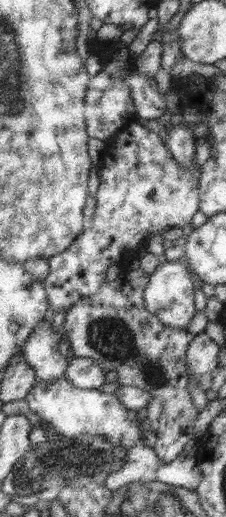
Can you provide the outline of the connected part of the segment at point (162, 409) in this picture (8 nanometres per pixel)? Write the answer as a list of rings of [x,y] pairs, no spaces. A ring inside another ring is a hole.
[[[140,268],[131,272],[121,271],[115,280],[105,281],[93,296],[76,302],[68,309],[61,328],[75,356],[91,358],[105,370],[116,372],[121,385],[141,388],[153,395],[152,401],[145,406],[146,418],[151,431],[159,438],[154,447],[155,452],[164,463],[169,463],[181,458],[179,454],[185,450],[187,440],[198,439],[195,436],[195,422],[200,410],[190,393],[191,372],[186,359],[193,337],[186,330],[167,326],[146,307],[145,294],[150,279],[151,275]]]

